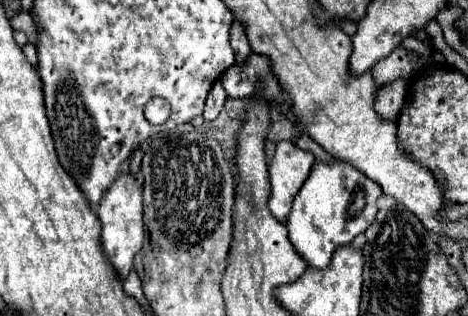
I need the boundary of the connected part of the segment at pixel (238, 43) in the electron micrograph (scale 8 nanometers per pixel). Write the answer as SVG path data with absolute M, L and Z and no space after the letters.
M234 19L234 23L232 23L232 31L230 31L230 45L232 45L234 53L236 53L236 63L238 63L238 65L244 63L244 61L252 55L252 49L250 49L250 45L248 45L248 41L246 41L244 27L242 27L240 21L236 21L236 19Z

